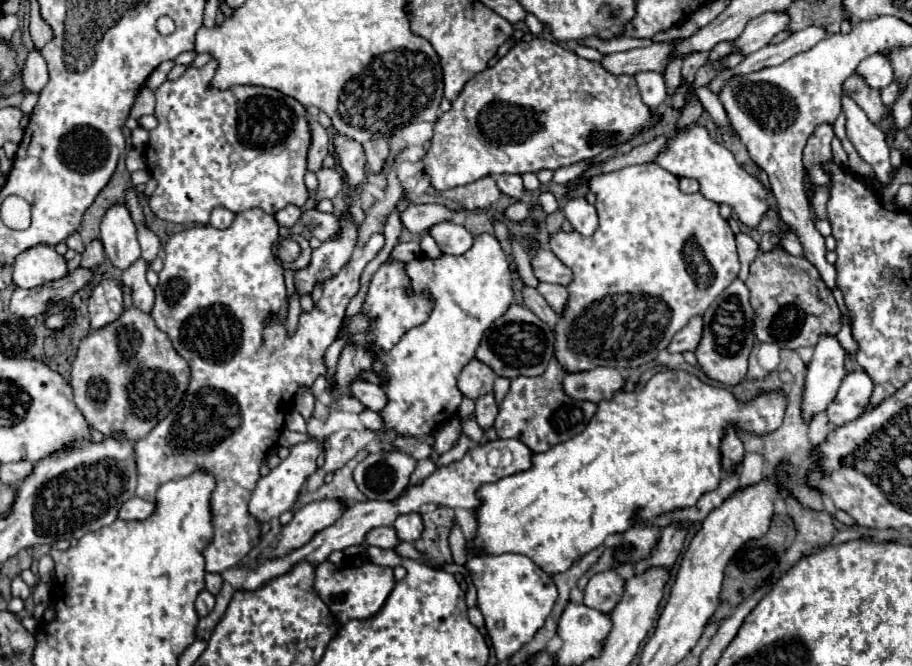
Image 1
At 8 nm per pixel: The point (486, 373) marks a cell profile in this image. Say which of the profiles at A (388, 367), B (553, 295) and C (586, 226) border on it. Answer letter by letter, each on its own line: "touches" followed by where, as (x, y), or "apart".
A: touches (458, 376)
B: apart
C: apart

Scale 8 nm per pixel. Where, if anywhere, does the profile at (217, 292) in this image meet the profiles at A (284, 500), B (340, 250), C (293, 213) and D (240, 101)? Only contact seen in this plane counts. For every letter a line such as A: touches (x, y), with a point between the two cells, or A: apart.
A: touches (249, 501)
B: touches (339, 270)
C: touches (275, 221)
D: touches (257, 208)

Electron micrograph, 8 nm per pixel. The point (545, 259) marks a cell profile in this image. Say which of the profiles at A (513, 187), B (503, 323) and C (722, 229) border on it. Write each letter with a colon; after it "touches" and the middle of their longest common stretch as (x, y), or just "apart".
A: apart
B: apart
C: touches (564, 263)

